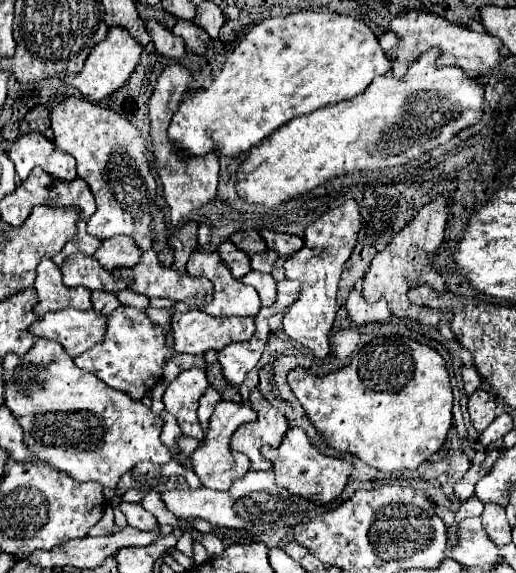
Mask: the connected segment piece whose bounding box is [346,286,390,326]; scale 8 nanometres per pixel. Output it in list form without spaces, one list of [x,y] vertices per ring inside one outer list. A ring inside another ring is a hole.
[[[356,286],[346,302],[346,310],[348,310],[348,318],[352,320],[352,324],[356,326],[364,326],[364,324],[374,324],[374,322],[384,322],[390,318],[390,310],[386,306],[386,300],[378,300],[376,304],[368,304],[366,300],[362,300],[362,290],[360,286]]]

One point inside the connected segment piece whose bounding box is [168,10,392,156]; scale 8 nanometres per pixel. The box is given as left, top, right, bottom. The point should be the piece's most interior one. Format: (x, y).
(285, 67)

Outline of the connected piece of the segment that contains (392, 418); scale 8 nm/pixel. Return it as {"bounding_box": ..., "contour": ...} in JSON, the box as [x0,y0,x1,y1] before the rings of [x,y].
{"bounding_box":[288,338,452,472],"contour":[[[374,338],[352,356],[348,366],[324,378],[310,376],[304,368],[292,370],[288,374],[288,386],[330,448],[338,454],[352,454],[380,472],[418,468],[440,450],[452,426],[452,390],[444,358],[436,350],[416,344],[414,340]]]}

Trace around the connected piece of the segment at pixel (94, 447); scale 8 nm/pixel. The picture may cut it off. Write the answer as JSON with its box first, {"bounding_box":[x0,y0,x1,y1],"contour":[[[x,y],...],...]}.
{"bounding_box":[2,340,172,490],"contour":[[[36,340],[34,346],[24,354],[8,354],[2,362],[4,368],[4,404],[12,410],[18,424],[24,430],[24,444],[42,462],[48,462],[54,470],[68,474],[76,482],[96,480],[104,488],[114,490],[120,476],[134,468],[136,462],[148,460],[152,464],[166,464],[172,460],[170,450],[162,444],[160,432],[164,420],[142,402],[132,400],[128,394],[108,388],[100,378],[80,370],[72,358],[54,344],[52,340]]]}

